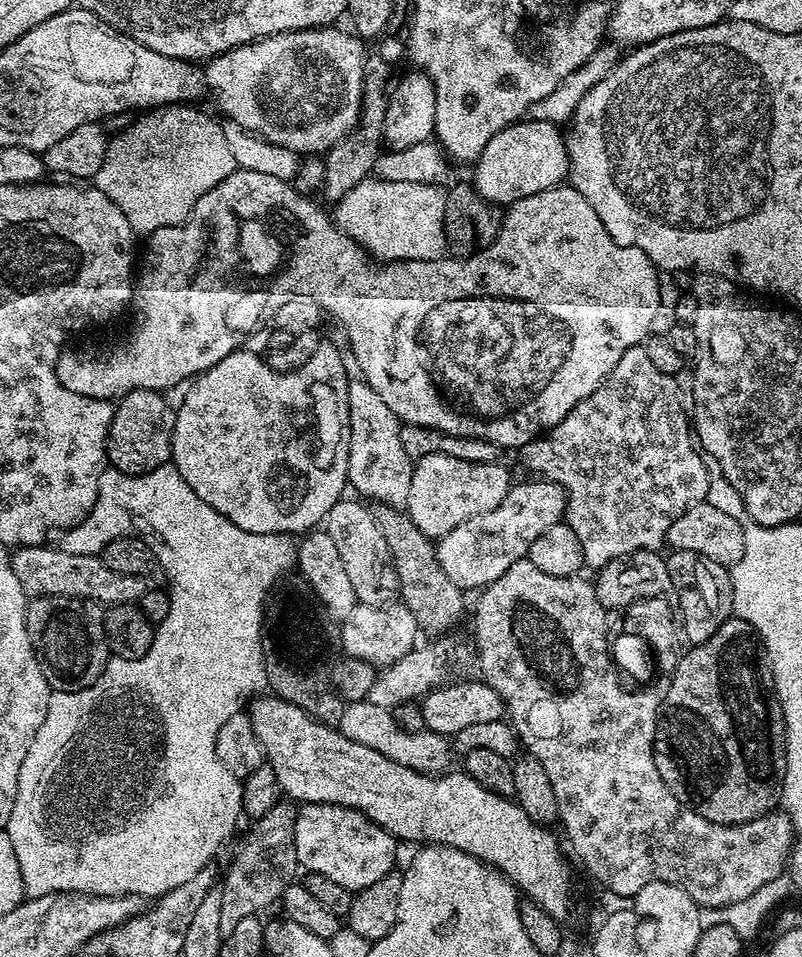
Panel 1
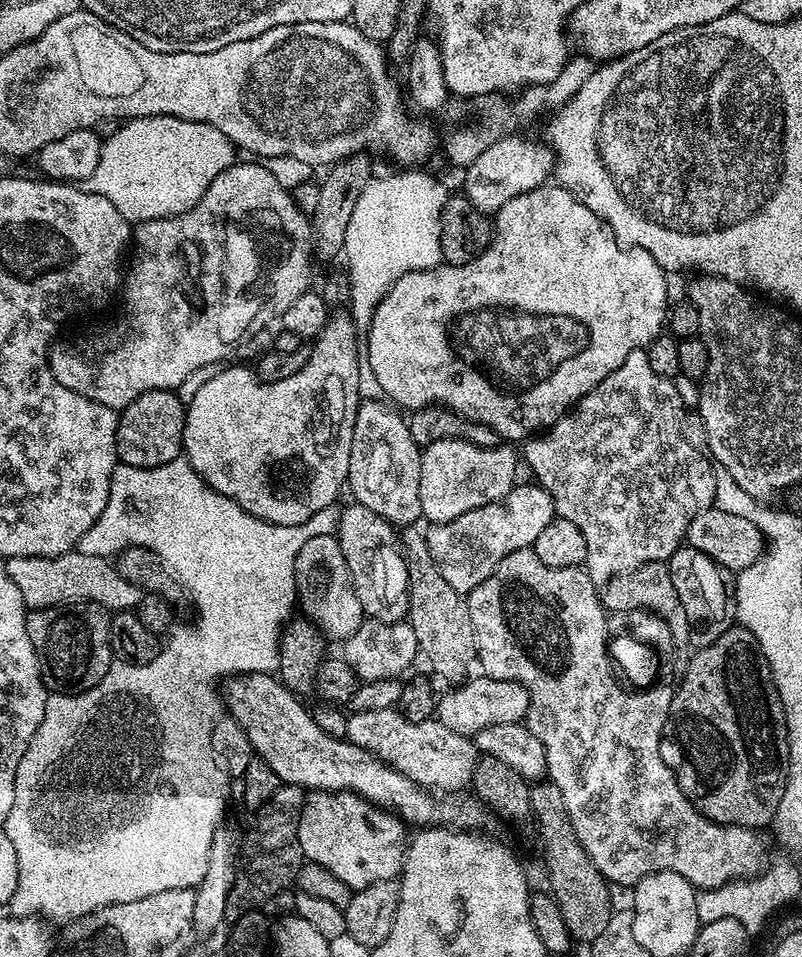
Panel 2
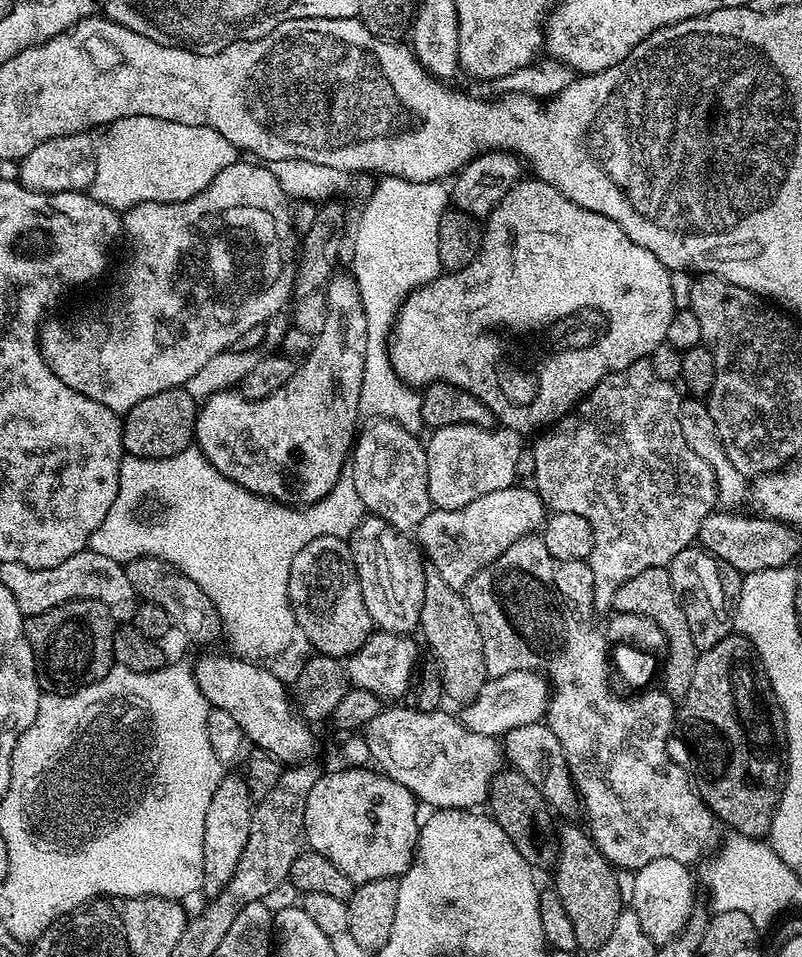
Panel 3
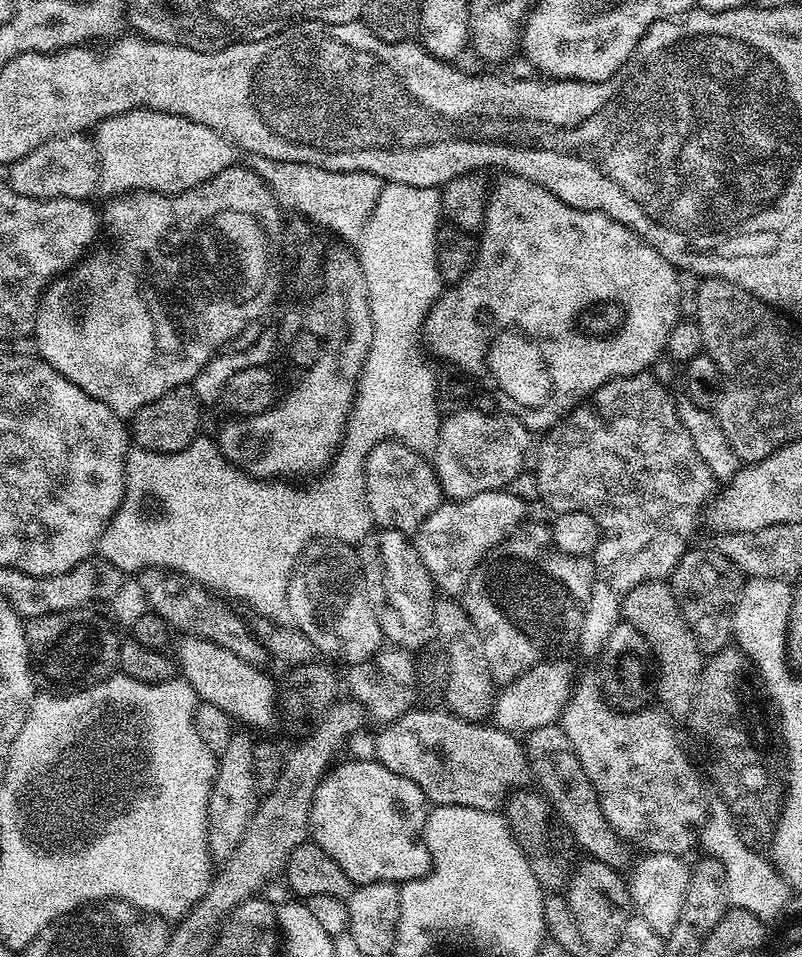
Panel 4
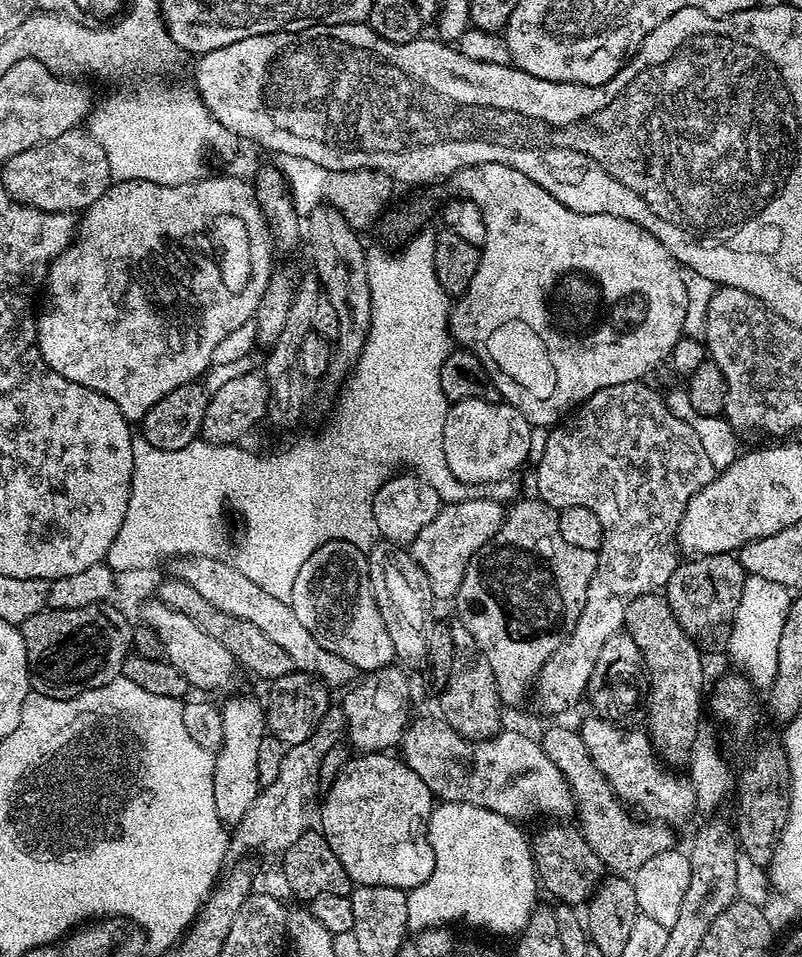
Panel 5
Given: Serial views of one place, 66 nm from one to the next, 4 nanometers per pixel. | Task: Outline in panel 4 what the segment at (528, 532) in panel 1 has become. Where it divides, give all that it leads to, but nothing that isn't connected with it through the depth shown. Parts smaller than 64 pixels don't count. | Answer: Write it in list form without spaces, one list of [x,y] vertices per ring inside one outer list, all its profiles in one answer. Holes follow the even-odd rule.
[[[495,488],[486,494],[474,494],[474,498],[441,502],[434,510],[434,514],[430,514],[430,518],[426,518],[426,522],[422,522],[420,529],[414,533],[418,558],[422,558],[422,566],[426,566],[437,593],[448,598],[459,597],[464,587],[468,585],[470,574],[484,561],[484,557],[493,548],[498,547],[515,528],[525,523],[525,520],[524,500],[520,496],[515,496],[512,490]]]

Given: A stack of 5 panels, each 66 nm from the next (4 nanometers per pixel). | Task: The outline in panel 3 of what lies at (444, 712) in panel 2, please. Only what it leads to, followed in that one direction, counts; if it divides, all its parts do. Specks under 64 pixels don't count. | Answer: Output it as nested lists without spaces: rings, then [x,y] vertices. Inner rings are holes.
[[[514,670],[510,674],[491,677],[482,686],[479,694],[463,705],[464,713],[459,713],[458,719],[467,728],[474,730],[474,734],[497,738],[502,738],[505,733],[518,726],[539,724],[550,708],[547,683],[549,681],[541,673],[526,670]]]

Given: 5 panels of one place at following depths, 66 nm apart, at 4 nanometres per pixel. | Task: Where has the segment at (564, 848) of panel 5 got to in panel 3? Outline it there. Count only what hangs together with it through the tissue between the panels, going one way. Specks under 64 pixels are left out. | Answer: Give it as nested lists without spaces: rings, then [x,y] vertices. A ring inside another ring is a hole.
[[[511,766],[501,767],[500,773],[492,779],[486,808],[492,819],[498,822],[498,826],[506,830],[506,838],[514,842],[518,854],[522,854],[522,858],[526,858],[526,862],[532,865],[533,869],[551,869],[555,865],[558,836],[553,829],[552,832],[548,829],[554,819],[554,813],[548,807],[548,802],[538,790],[538,786],[530,782],[530,778],[526,778]]]

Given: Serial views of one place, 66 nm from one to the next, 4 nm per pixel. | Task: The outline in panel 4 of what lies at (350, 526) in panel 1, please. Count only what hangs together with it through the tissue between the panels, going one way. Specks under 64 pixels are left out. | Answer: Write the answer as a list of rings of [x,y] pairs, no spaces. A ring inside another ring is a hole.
[[[380,528],[360,541],[358,551],[366,594],[385,641],[405,650],[423,649],[429,643],[428,635],[431,637],[434,632],[432,605],[438,593],[426,566],[422,566],[422,558],[418,558],[415,543],[405,533]]]

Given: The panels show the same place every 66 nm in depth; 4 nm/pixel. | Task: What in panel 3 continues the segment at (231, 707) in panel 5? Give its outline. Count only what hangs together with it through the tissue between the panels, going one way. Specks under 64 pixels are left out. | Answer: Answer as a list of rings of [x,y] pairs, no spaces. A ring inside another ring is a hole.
[[[225,775],[220,781],[218,790],[214,790],[214,798],[210,798],[210,806],[206,806],[206,822],[202,838],[202,878],[200,879],[205,897],[211,898],[222,894],[230,878],[234,878],[238,858],[242,858],[242,850],[246,850],[246,838],[250,838],[253,807],[254,801],[243,775]]]

